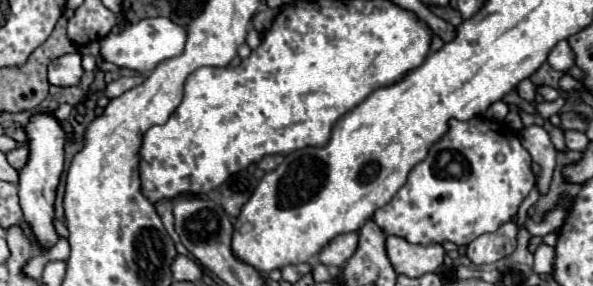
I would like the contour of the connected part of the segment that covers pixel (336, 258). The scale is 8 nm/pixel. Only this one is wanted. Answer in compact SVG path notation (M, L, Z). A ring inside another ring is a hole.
M349 232L349 234L341 234L335 240L331 240L319 254L319 260L325 266L333 266L339 268L343 266L357 250L357 242L359 242L359 234L357 232Z

